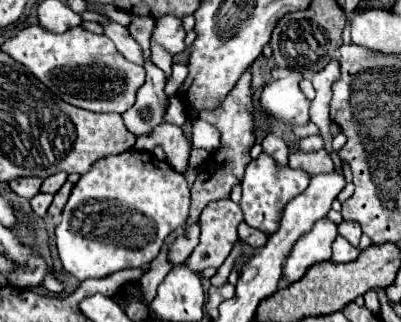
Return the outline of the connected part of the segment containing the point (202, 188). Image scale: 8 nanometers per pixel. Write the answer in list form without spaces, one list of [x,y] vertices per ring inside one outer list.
[[[249,70],[239,78],[239,82],[235,84],[235,88],[225,96],[225,100],[219,104],[217,110],[203,110],[199,114],[201,120],[213,124],[219,132],[221,132],[221,146],[195,170],[195,182],[191,186],[191,216],[187,220],[187,226],[193,226],[198,221],[203,206],[207,204],[207,200],[221,200],[221,198],[229,198],[231,188],[237,186],[243,178],[243,170],[245,166],[251,162],[249,150],[255,142],[255,132],[253,132],[253,124],[251,124],[251,114],[253,114],[253,102],[251,102],[251,74]]]

